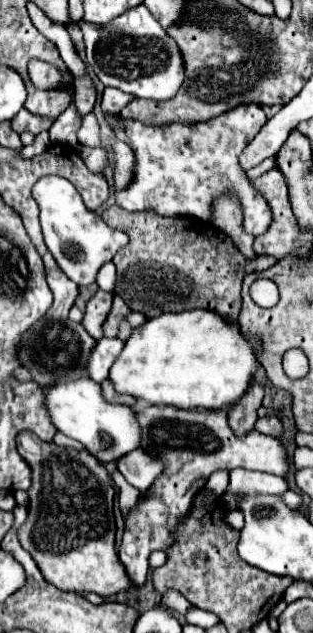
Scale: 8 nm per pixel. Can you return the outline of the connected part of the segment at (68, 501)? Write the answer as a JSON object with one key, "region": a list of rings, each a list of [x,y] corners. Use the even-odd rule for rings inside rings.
{"region":[[[21,431],[17,435],[17,451],[31,467],[31,487],[27,489],[27,521],[21,525],[19,543],[25,551],[33,555],[41,575],[47,583],[61,591],[71,593],[97,593],[101,597],[111,597],[119,591],[131,587],[125,569],[115,553],[115,519],[113,519],[113,481],[103,463],[99,463],[89,451],[57,447],[55,443],[45,443],[37,439],[31,431]]]}

